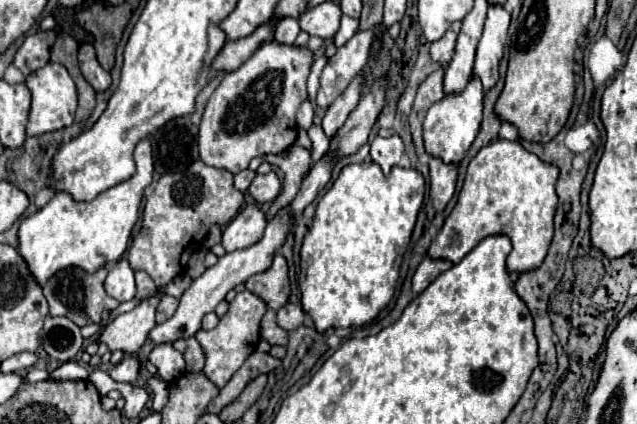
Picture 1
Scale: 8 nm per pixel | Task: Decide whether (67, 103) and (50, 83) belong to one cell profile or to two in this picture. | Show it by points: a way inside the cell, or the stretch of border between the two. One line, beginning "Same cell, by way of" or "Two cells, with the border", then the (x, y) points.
Same cell, by way of (64, 90)

